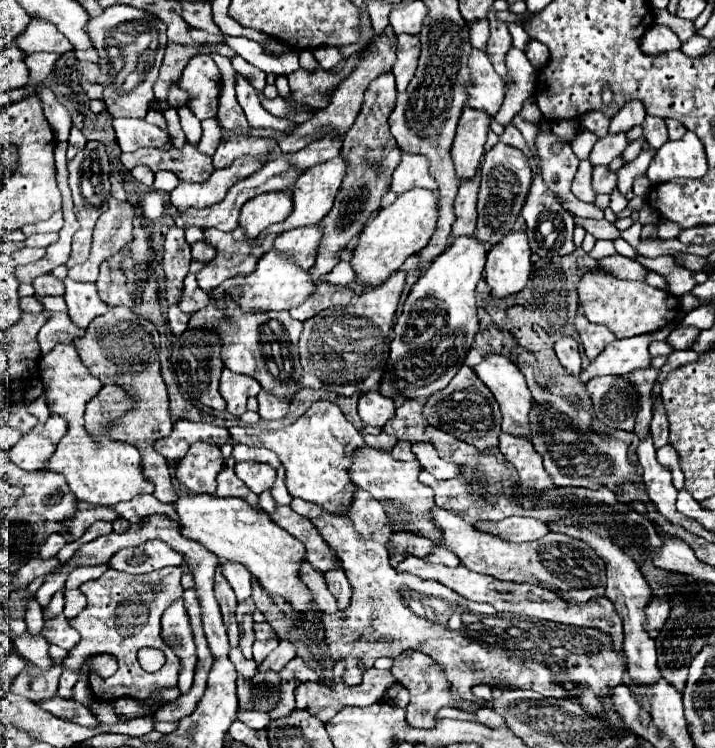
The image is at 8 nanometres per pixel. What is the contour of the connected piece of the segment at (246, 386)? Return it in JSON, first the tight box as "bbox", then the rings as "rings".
{"bbox":[219,367,261,417],"rings":[[[227,367],[223,369],[219,393],[227,401],[227,411],[233,417],[243,415],[247,399],[251,395],[257,395],[259,391],[261,391],[261,385],[253,377],[247,377],[247,375],[241,375],[241,373],[231,373],[231,369],[227,369]]]}

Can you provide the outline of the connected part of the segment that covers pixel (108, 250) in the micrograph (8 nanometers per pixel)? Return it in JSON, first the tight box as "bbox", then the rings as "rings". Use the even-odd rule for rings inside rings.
{"bbox":[67,197,137,281],"rings":[[[111,197],[107,201],[107,209],[95,225],[91,255],[85,263],[71,267],[67,277],[75,281],[97,281],[101,261],[119,253],[121,247],[133,239],[133,219],[137,217],[137,213],[137,205]]]}

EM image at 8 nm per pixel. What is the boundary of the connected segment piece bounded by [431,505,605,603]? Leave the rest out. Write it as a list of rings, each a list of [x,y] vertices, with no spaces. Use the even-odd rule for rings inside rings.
[[[437,505],[431,509],[431,517],[441,533],[439,547],[451,549],[461,559],[461,563],[475,573],[485,573],[503,581],[539,583],[557,593],[575,591],[571,603],[583,603],[605,593],[605,563],[581,539],[569,537],[565,533],[547,533],[533,543],[507,543],[475,529],[461,515],[449,513]]]

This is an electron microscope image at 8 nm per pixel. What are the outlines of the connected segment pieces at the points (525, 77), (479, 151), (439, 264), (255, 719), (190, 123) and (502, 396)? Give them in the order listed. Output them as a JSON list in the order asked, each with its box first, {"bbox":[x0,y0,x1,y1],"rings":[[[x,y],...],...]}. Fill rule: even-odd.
[{"bbox":[493,47,537,125],"rings":[[[513,47],[507,53],[507,67],[509,67],[509,77],[513,79],[513,85],[507,85],[507,97],[501,109],[493,117],[501,125],[509,125],[513,121],[513,117],[521,111],[519,105],[523,105],[525,99],[533,95],[535,83],[537,83],[537,71],[529,63],[525,51]]]},{"bbox":[451,107,491,181],"rings":[[[465,107],[457,125],[457,135],[451,147],[457,175],[465,181],[471,179],[483,157],[483,145],[489,133],[491,115],[479,109]]]},{"bbox":[379,235,487,407],"rings":[[[463,235],[437,257],[427,273],[413,285],[393,331],[391,355],[379,391],[399,407],[405,399],[427,399],[447,387],[463,365],[473,337],[479,331],[475,287],[483,277],[487,245],[473,235]],[[417,353],[423,355],[417,355]],[[429,355],[429,357],[425,357]]]},{"bbox":[237,708,269,731],"rings":[[[238,708],[237,719],[243,721],[247,727],[255,729],[255,731],[261,731],[267,727],[269,723],[269,715],[265,713],[259,713],[259,711],[243,711]]]},{"bbox":[179,107,201,143],"rings":[[[181,107],[179,111],[179,119],[181,119],[181,127],[185,131],[185,137],[189,143],[197,143],[201,139],[201,121],[189,113],[189,107]]]},{"bbox":[473,353,531,437],"rings":[[[489,353],[487,357],[483,357],[483,361],[479,365],[473,367],[475,375],[491,389],[491,393],[495,395],[501,413],[503,413],[503,431],[507,433],[523,433],[529,437],[529,409],[531,409],[531,391],[525,383],[525,377],[519,373],[519,369],[511,363],[509,357],[501,355],[501,353]]]}]

